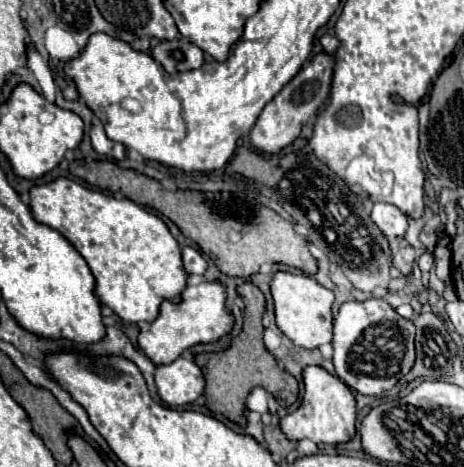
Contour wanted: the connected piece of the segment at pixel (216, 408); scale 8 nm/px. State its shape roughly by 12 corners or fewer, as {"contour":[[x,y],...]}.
{"contour":[[240,286],[244,330],[218,354],[200,354],[206,406],[246,426],[246,396],[262,386],[280,406],[298,382],[266,350],[264,294]]}

